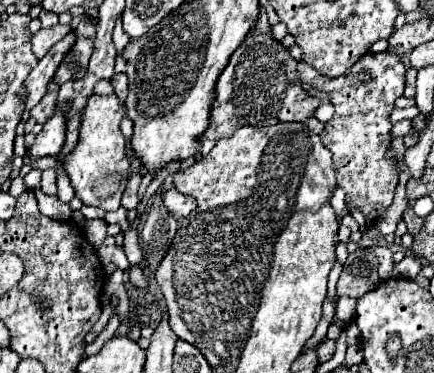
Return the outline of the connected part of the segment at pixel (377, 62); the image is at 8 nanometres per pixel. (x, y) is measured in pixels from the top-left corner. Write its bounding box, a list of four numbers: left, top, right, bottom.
[297,52,405,220]

